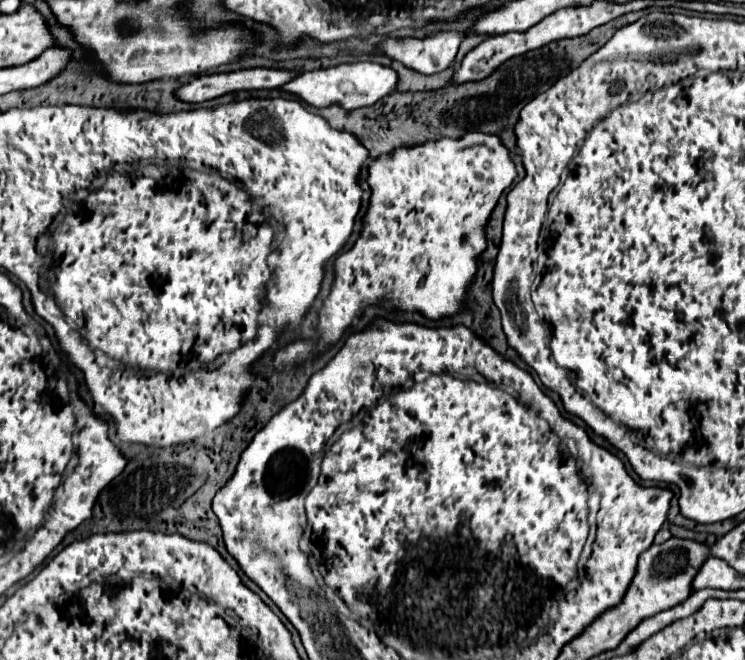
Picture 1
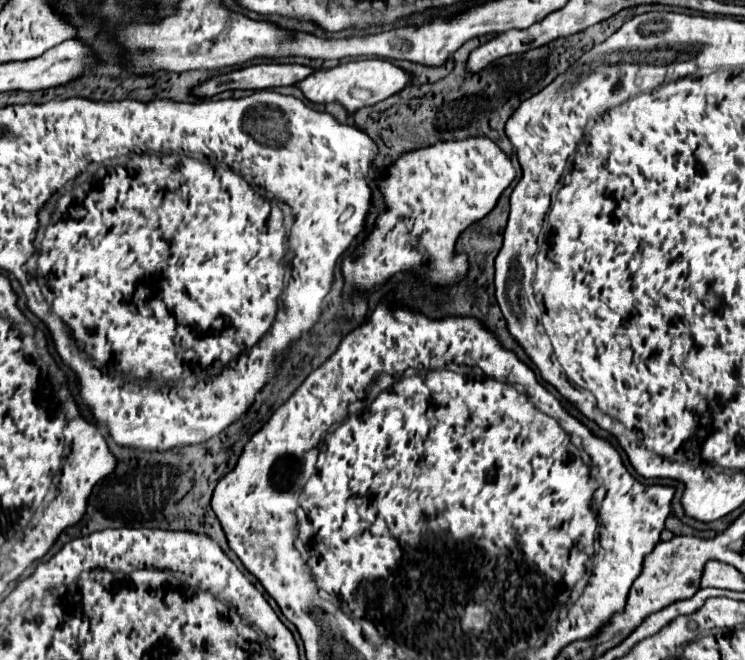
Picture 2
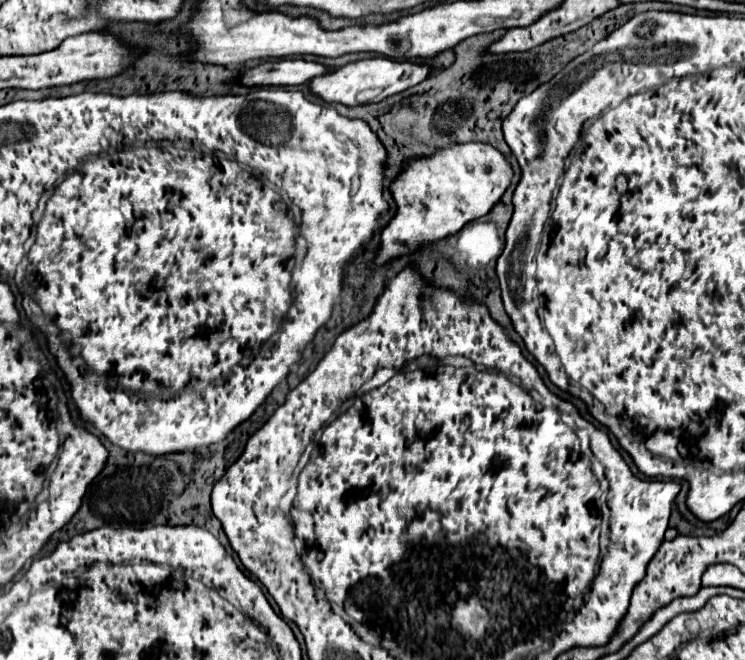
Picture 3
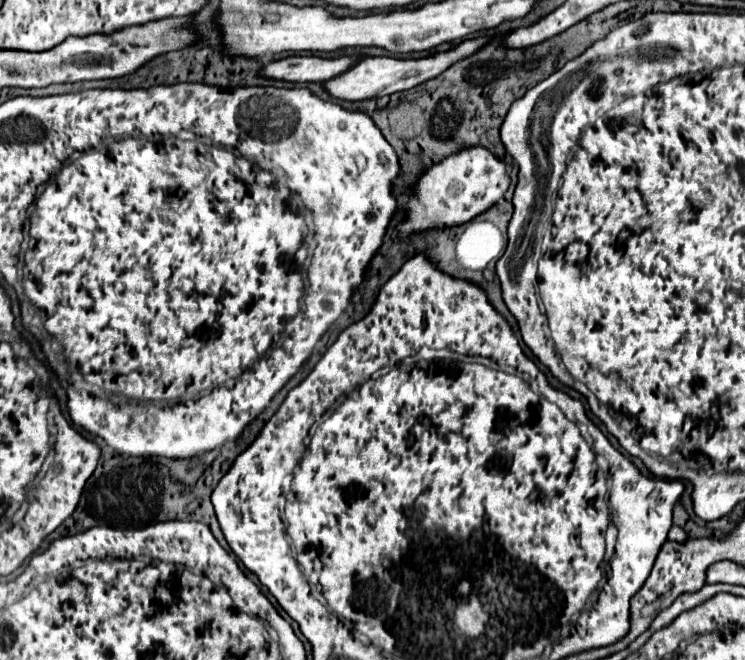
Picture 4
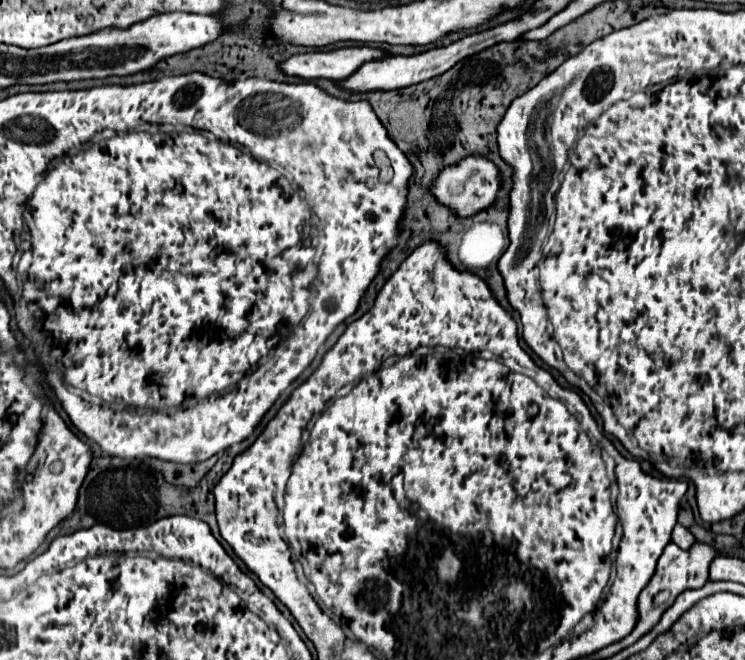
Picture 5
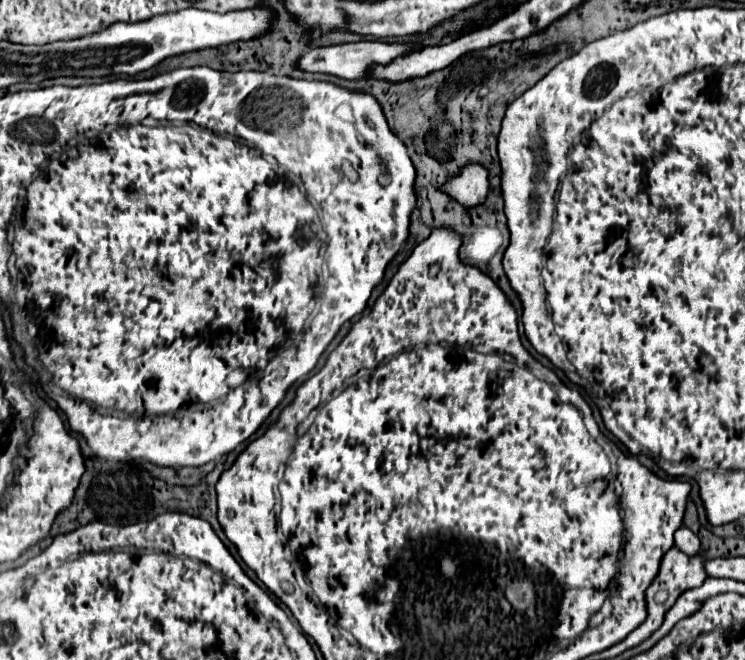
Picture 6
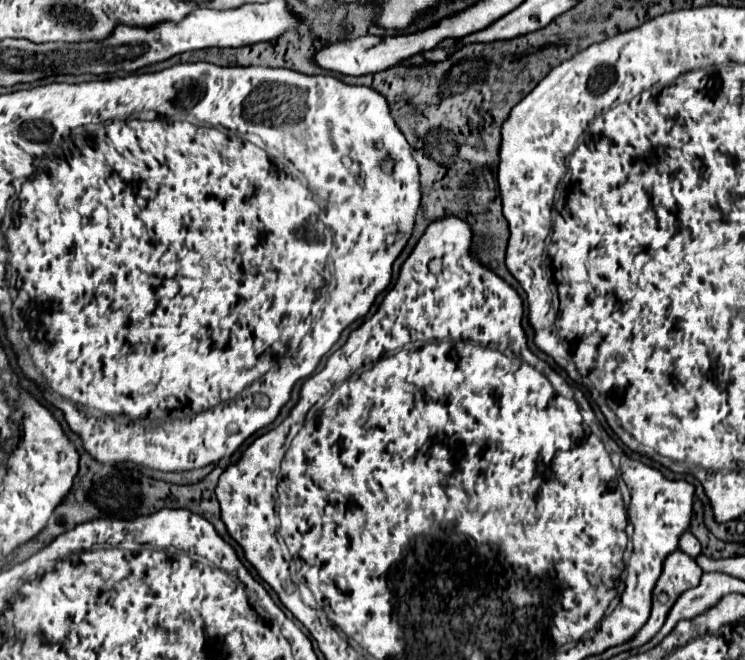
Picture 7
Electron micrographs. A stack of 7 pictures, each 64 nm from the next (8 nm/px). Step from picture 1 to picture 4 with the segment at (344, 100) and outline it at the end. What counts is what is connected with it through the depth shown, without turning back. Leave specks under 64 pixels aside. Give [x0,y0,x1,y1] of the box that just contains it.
[322,38,488,102]

